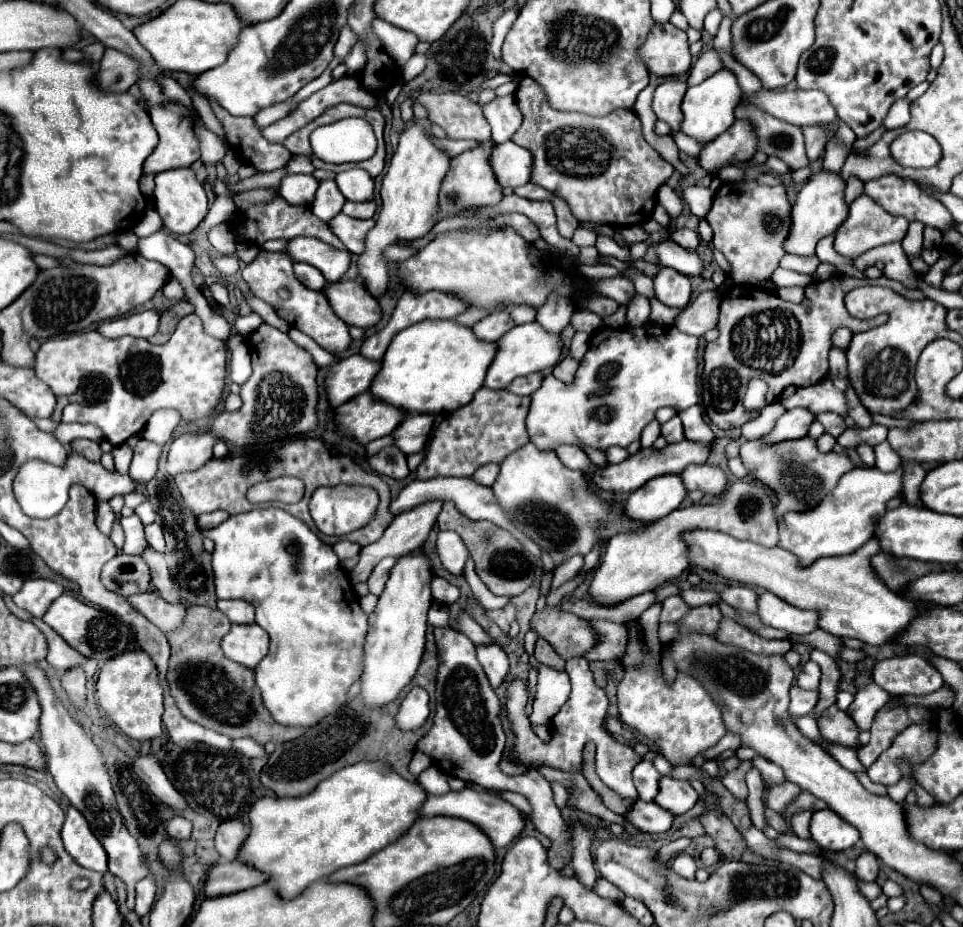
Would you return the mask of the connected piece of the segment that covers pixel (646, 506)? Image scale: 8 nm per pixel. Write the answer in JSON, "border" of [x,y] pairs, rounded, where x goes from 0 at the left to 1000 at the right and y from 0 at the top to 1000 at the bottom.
{"border":[[[691,511],[691,513],[682,513],[678,518],[674,518],[672,522],[668,522],[664,529],[659,529],[653,539],[649,542],[649,550],[653,552],[653,557],[661,557],[661,561],[684,561],[693,554],[697,554],[701,548],[707,546],[707,542],[713,535],[713,526],[709,522],[709,516],[705,511]]]}

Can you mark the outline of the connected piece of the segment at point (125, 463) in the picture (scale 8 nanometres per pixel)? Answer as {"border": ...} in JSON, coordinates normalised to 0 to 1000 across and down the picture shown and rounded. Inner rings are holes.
{"border":[[[132,477],[124,479],[124,481],[117,483],[117,494],[119,494],[119,507],[124,511],[132,511],[136,494],[138,494],[138,483],[132,481]]]}

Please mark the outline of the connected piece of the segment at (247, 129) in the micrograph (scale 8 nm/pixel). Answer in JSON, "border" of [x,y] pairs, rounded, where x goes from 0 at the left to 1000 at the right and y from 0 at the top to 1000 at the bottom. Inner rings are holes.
{"border":[[[217,106],[217,112],[234,138],[234,151],[238,160],[248,164],[267,186],[281,186],[298,179],[302,164],[294,155],[286,155],[273,149],[271,138],[265,136],[263,127],[240,125],[221,106]]]}

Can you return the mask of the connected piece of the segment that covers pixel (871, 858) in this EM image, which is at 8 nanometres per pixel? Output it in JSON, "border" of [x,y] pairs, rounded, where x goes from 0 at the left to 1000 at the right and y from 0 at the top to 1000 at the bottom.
{"border":[[[896,919],[892,926],[890,926],[890,936],[888,936],[888,945],[892,949],[898,949],[898,951],[907,951],[911,947],[911,941],[913,941],[913,930],[911,930],[911,923],[907,919]]]}

